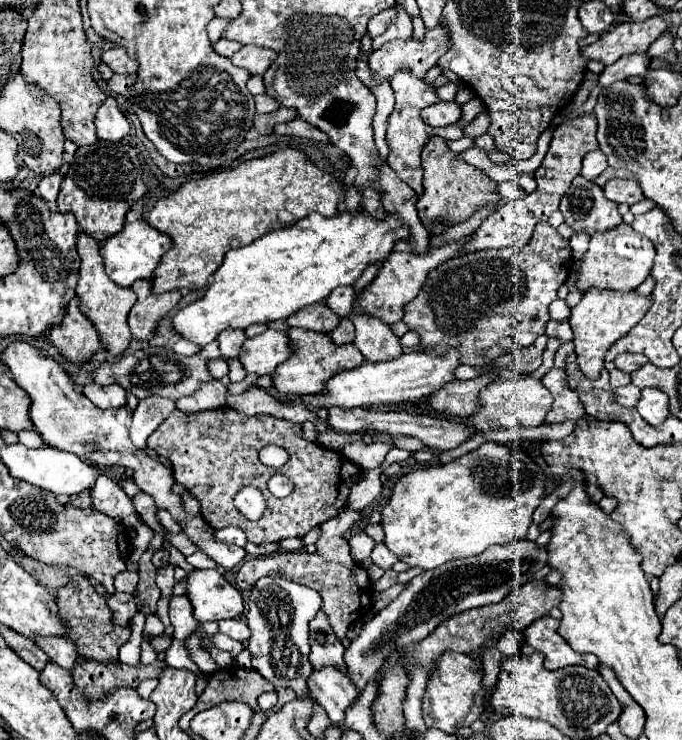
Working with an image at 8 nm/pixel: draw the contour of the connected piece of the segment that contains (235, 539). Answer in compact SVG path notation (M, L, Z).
M225 527L225 529L219 529L215 533L215 541L219 543L237 543L237 545L245 545L245 533L239 529L239 527Z

